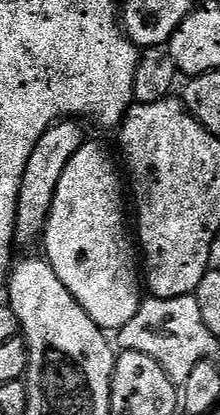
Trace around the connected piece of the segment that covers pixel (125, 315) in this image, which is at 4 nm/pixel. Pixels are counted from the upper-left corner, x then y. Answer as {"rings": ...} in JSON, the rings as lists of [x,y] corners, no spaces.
{"rings":[[[83,146],[68,162],[63,177],[56,186],[55,200],[51,204],[44,233],[46,242],[45,259],[50,261],[56,278],[68,286],[72,298],[80,302],[82,309],[103,330],[124,329],[135,318],[144,299],[144,280],[140,275],[140,252],[136,247],[132,228],[126,225],[128,200],[122,197],[124,180],[118,177],[118,168],[110,161],[106,152],[98,148]]]}

